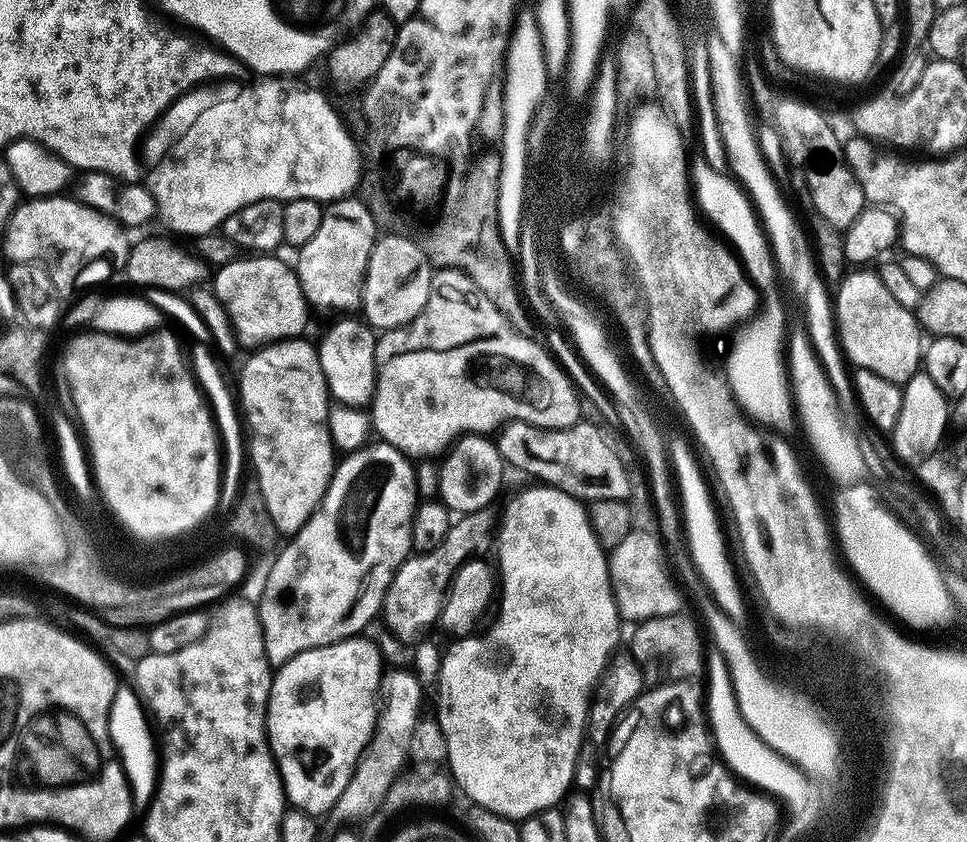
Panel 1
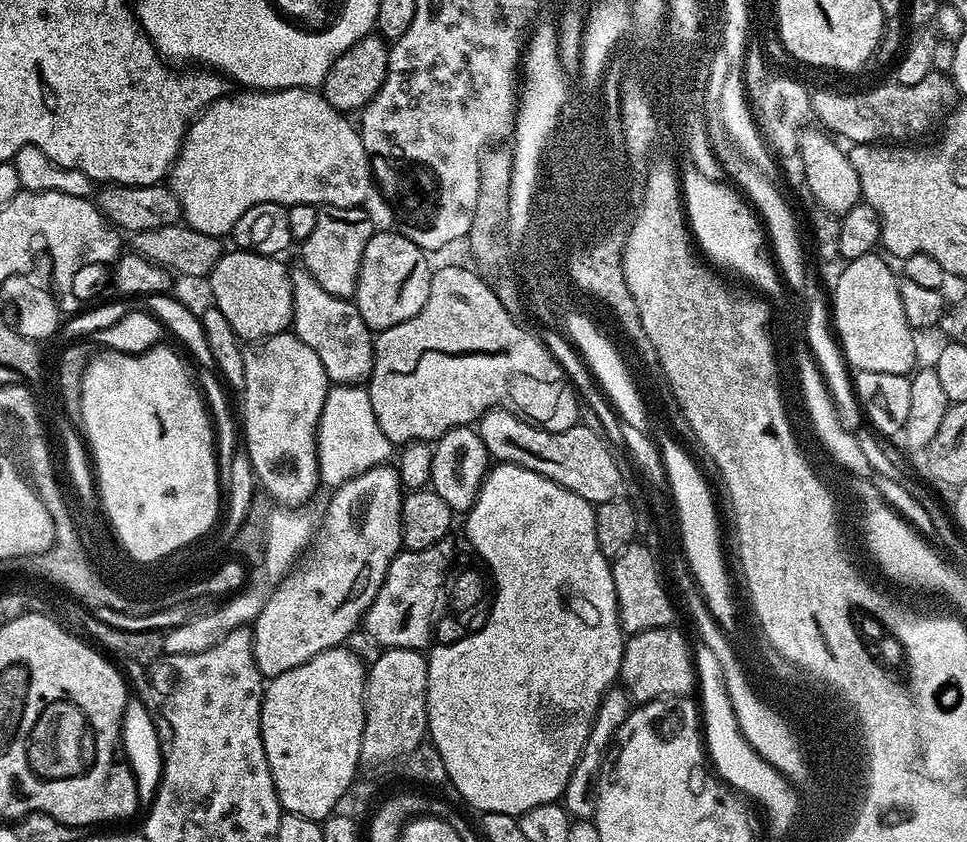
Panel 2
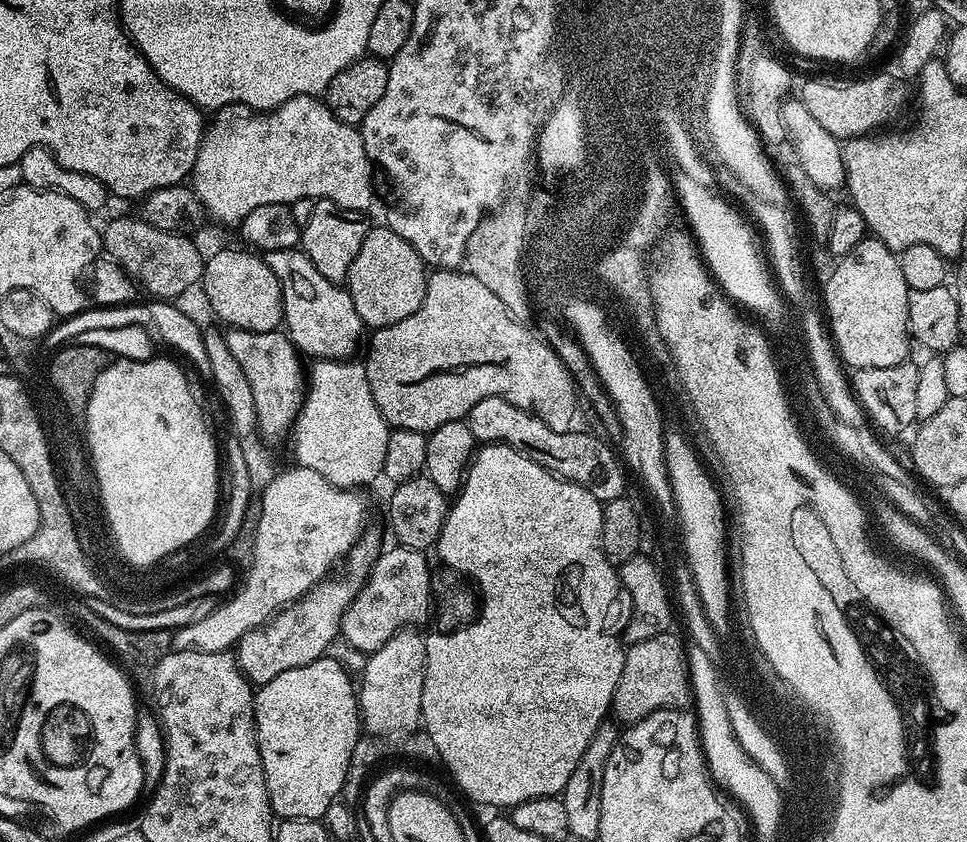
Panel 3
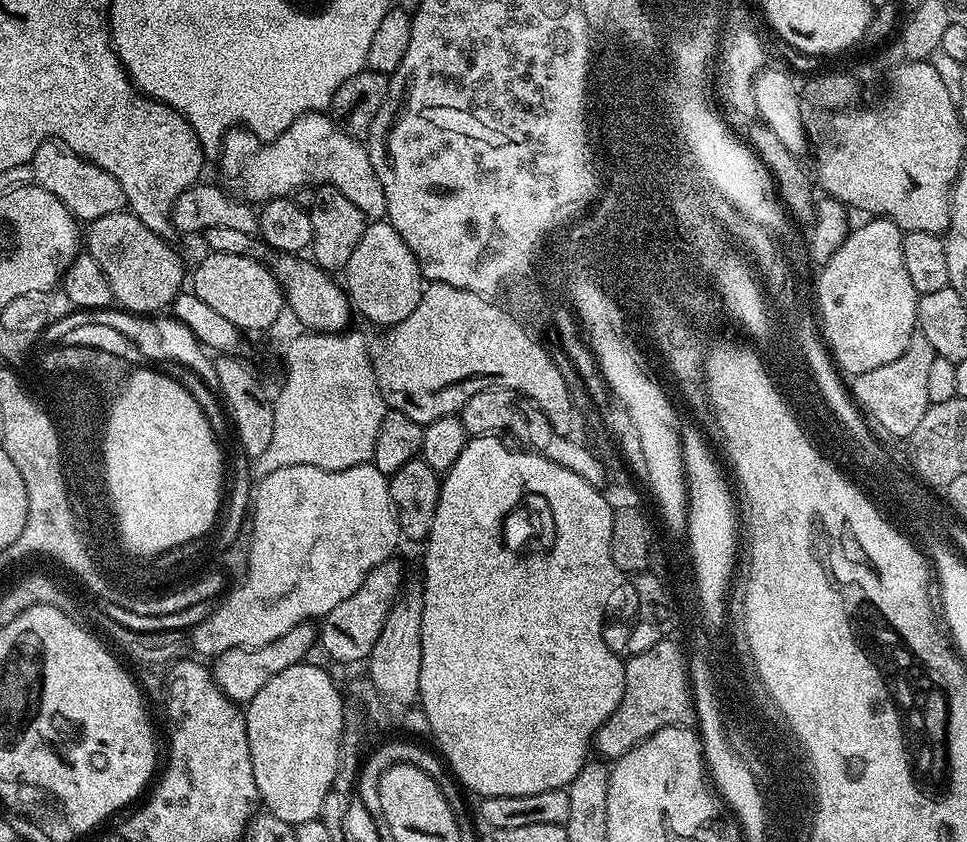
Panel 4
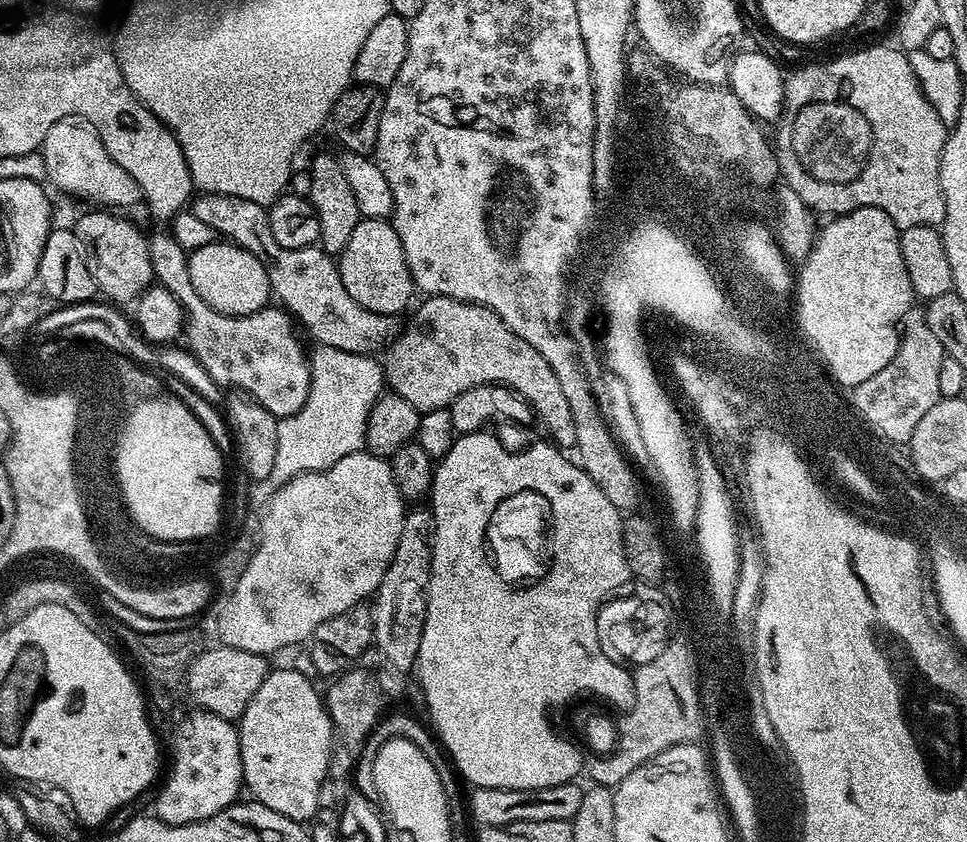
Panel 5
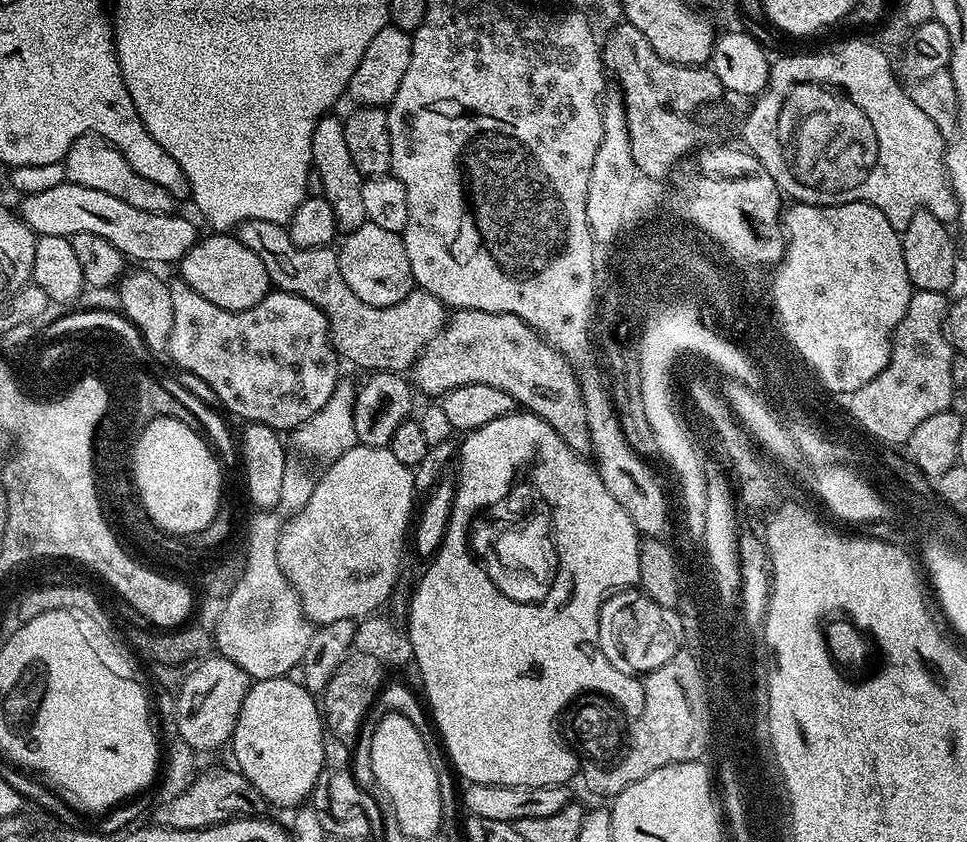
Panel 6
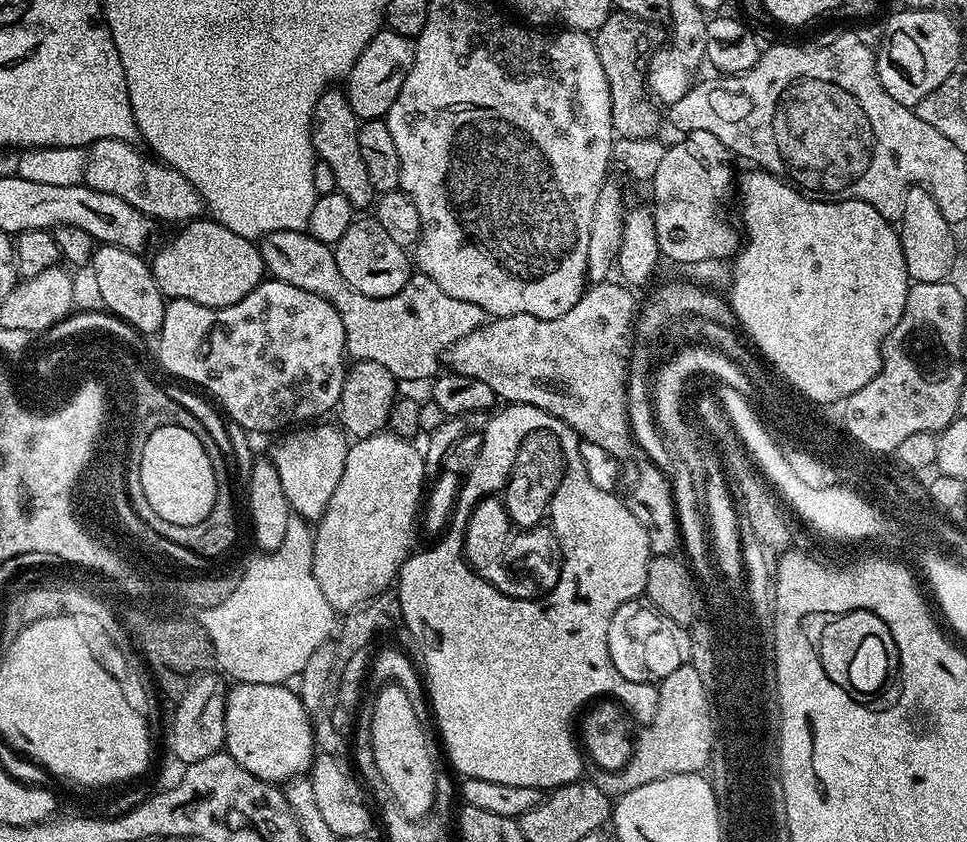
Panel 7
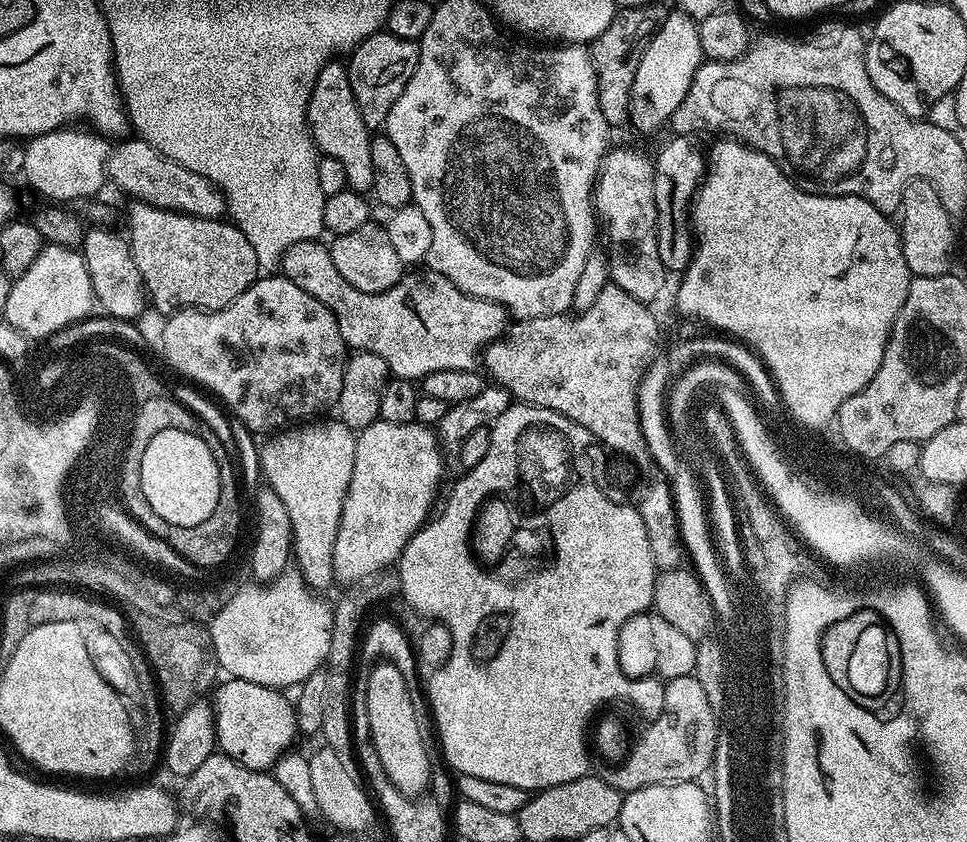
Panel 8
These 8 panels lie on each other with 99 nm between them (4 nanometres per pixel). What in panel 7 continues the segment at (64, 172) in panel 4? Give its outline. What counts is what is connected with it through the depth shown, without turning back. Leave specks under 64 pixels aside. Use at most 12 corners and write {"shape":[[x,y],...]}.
{"shape":[[125,140],[95,141],[84,183],[154,222],[205,211],[178,170]]}

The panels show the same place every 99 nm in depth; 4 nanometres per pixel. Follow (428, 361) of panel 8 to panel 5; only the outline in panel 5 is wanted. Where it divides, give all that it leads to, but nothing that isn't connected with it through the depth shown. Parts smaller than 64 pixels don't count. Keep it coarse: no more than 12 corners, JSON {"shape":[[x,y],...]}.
{"shape":[[200,194],[190,211],[262,262],[316,339],[376,356],[397,317],[358,306],[323,247],[278,246],[268,208]]}

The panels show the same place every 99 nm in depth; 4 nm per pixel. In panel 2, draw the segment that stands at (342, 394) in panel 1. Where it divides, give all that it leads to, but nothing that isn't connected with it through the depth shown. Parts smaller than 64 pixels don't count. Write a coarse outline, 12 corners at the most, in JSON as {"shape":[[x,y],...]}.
{"shape":[[293,271],[291,331],[329,381],[372,374],[373,329],[351,299]]}

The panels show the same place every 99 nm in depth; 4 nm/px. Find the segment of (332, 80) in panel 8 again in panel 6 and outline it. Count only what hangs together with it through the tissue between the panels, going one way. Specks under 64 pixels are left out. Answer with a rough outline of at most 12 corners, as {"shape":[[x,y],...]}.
{"shape":[[344,121],[314,126],[312,166],[344,234],[366,222]]}

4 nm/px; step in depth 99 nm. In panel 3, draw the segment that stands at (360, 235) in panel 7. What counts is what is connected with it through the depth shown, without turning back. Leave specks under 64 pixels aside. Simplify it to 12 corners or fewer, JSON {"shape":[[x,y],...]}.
{"shape":[[369,227],[346,281],[375,330],[422,306],[426,265],[390,227]]}

